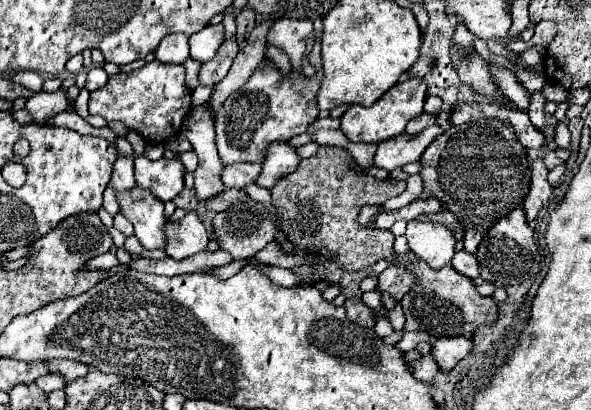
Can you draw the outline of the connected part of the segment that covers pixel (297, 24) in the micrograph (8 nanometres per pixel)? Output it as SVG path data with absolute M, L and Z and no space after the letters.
M281 18L271 26L267 42L271 46L281 48L289 56L295 72L303 72L301 60L303 60L303 54L305 54L307 36L311 32L313 32L313 22L309 22L309 20Z

